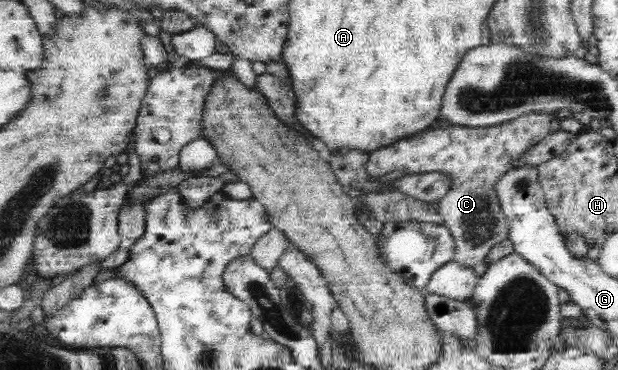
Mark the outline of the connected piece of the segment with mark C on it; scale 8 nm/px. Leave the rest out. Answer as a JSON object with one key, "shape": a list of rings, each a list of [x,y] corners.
{"shape":[[[527,115],[499,126],[480,128],[436,121],[427,130],[370,152],[367,174],[382,176],[395,170],[406,170],[410,174],[430,171],[452,176],[455,179],[452,189],[441,198],[438,213],[455,244],[453,261],[472,268],[485,261],[496,244],[508,239],[510,224],[492,185],[502,176],[510,161],[550,134],[552,119],[550,115]]]}

